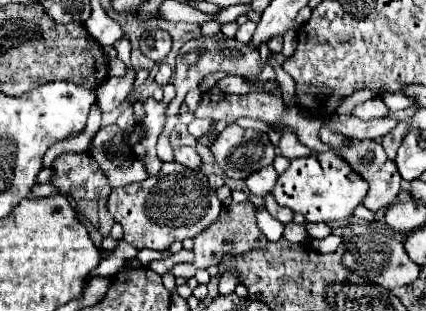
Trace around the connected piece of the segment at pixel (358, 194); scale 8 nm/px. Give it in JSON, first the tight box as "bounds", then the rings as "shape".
{"bounds":[272,150,368,222],"shape":[[[326,150],[308,158],[292,160],[290,168],[278,178],[272,194],[280,206],[304,214],[308,222],[334,222],[354,214],[354,208],[360,206],[368,194],[368,182],[356,170],[352,170],[352,166],[340,154]]]}

